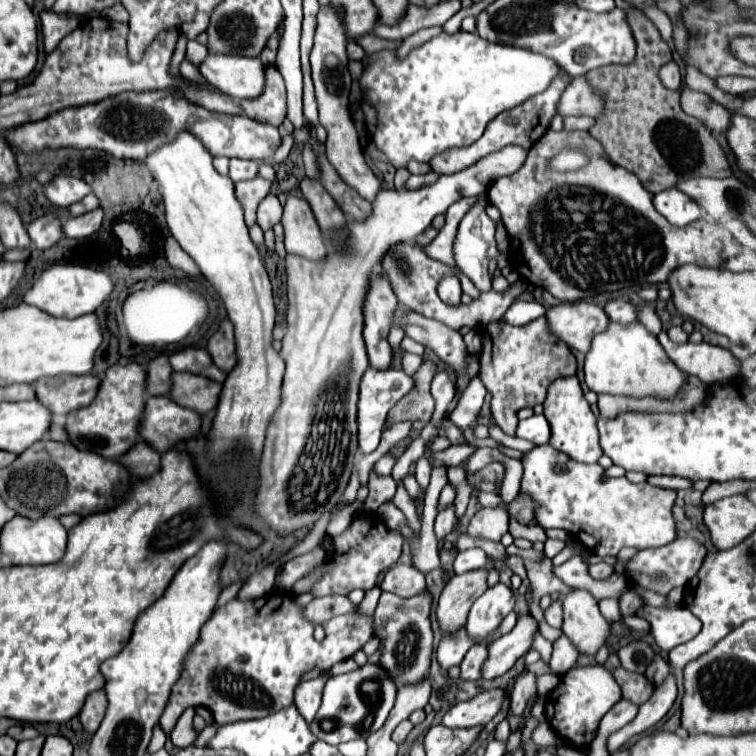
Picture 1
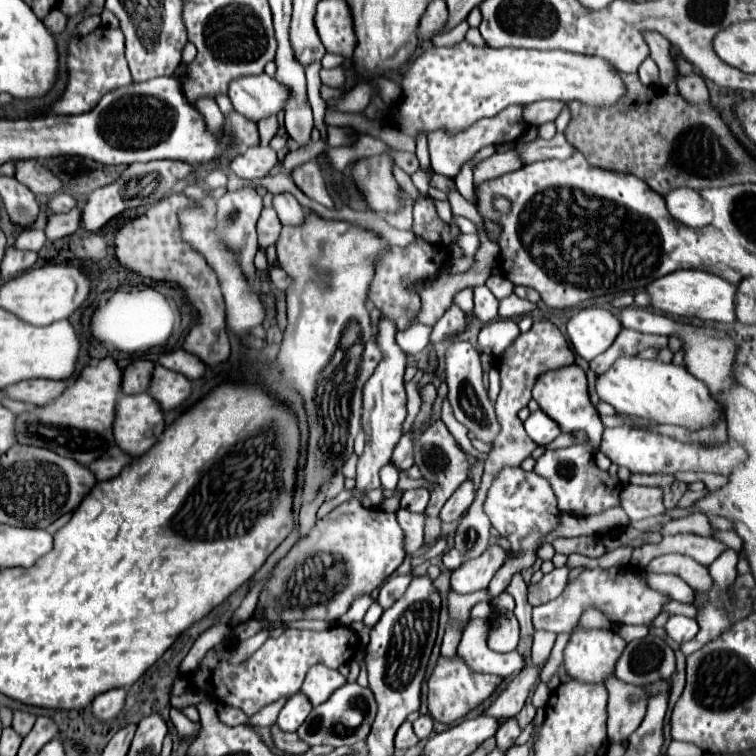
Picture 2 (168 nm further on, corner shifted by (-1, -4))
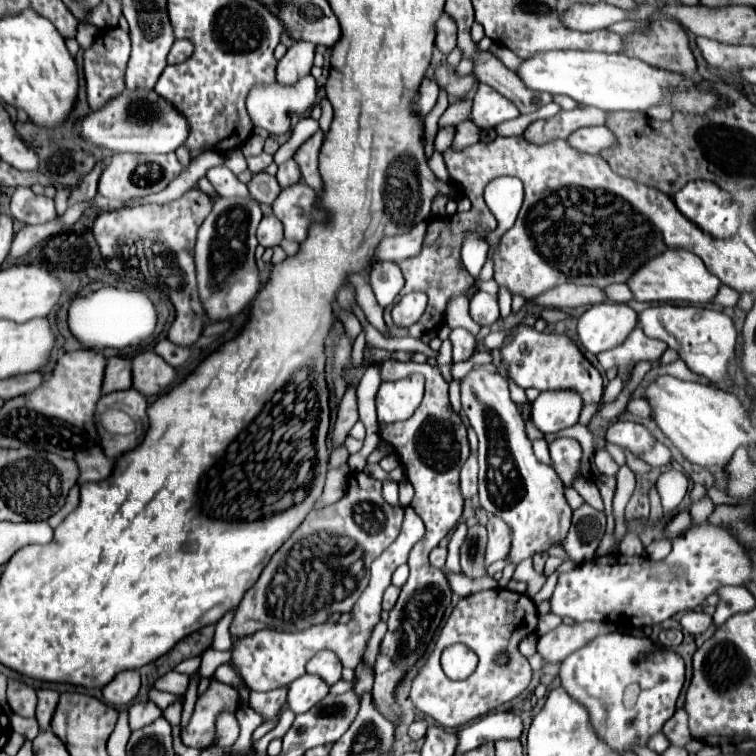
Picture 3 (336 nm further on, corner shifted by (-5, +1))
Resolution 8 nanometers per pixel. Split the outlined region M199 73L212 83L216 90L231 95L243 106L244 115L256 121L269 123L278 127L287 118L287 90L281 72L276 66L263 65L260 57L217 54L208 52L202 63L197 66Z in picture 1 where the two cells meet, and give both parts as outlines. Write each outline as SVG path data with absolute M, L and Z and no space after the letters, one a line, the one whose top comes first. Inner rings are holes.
M208 52L197 67L216 90L236 100L257 98L264 90L265 65L260 57Z
M265 66L264 90L257 98L238 100L243 106L244 115L256 121L278 127L287 118L287 90L281 72L276 66Z

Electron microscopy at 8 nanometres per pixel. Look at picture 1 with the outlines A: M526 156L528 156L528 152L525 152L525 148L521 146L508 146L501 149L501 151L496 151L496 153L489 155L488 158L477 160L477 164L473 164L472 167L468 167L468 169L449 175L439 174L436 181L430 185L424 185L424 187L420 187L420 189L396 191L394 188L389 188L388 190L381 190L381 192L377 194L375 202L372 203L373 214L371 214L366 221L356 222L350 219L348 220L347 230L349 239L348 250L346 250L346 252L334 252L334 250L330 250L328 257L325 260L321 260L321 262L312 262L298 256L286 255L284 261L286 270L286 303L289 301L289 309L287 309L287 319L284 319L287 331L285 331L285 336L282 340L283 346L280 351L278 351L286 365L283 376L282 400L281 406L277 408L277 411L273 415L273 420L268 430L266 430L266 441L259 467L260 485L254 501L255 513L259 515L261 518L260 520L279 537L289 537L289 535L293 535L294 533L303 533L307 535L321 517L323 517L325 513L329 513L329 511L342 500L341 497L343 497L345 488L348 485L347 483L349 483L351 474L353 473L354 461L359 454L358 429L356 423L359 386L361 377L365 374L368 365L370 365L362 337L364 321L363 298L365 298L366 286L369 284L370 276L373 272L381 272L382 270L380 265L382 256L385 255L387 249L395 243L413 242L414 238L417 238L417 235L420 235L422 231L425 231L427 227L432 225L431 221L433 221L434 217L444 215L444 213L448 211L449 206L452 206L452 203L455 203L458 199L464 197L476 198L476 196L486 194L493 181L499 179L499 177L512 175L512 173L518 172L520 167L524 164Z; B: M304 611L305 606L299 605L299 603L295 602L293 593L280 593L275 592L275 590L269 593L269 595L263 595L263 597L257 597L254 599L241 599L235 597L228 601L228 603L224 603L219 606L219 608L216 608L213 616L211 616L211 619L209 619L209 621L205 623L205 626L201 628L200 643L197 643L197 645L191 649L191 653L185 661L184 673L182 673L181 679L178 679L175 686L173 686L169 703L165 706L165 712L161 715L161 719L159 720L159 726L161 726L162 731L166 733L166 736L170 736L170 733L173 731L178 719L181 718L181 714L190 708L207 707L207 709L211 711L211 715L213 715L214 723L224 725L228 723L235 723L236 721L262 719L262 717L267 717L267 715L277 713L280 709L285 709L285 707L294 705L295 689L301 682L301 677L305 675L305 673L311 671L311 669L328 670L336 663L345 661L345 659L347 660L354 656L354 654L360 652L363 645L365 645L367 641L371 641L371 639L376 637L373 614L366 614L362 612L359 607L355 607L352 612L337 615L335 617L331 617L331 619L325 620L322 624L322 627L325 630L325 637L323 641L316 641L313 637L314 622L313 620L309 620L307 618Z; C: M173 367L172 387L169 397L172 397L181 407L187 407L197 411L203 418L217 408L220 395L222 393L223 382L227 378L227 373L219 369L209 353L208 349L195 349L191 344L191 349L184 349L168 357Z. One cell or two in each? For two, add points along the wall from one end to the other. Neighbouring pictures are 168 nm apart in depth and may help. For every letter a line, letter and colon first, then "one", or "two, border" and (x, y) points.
A: one
B: one
C: two, border (174, 372), (187, 371), (201, 374), (221, 384)

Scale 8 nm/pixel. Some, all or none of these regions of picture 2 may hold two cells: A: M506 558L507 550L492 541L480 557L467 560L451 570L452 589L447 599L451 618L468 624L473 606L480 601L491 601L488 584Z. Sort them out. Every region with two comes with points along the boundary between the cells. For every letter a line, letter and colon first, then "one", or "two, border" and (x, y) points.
A: two, border (486, 588), (469, 593), (452, 590)

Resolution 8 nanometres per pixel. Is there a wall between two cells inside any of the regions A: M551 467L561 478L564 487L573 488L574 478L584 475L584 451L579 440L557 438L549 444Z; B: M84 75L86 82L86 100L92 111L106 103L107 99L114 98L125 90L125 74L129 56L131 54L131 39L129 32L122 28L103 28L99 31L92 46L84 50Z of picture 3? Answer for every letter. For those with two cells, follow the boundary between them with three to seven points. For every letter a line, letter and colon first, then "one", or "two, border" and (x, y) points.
A: one
B: one

